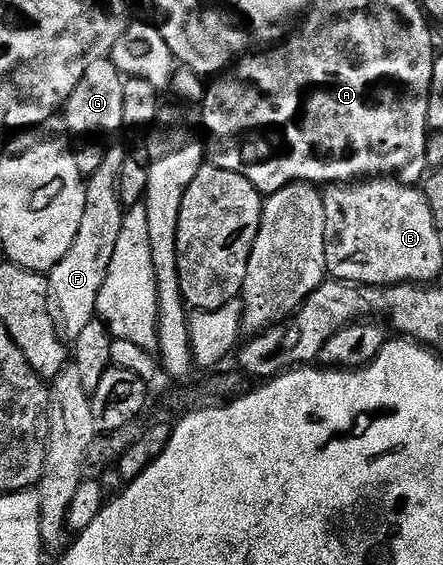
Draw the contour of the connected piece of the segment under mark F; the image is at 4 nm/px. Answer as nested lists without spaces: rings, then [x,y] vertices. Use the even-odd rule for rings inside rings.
[[[108,147],[98,173],[89,176],[84,192],[86,209],[82,213],[82,225],[78,225],[78,237],[70,245],[70,253],[58,261],[47,272],[50,306],[56,321],[56,329],[61,339],[71,341],[86,329],[96,318],[98,292],[102,290],[102,281],[110,269],[110,260],[114,258],[114,249],[118,245],[118,233],[122,233],[124,220],[120,202],[120,174],[126,158],[126,152],[120,147]]]

